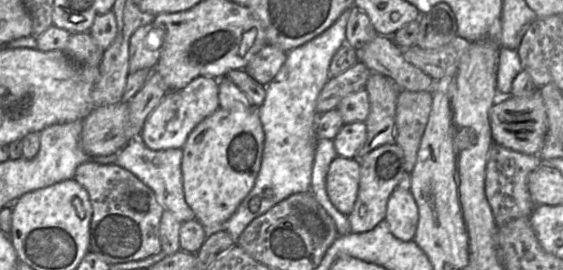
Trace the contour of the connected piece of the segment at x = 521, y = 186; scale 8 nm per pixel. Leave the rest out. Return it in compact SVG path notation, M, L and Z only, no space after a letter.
M492 142L486 165L484 189L497 226L512 219L530 216L535 204L528 190L527 179L542 163L539 154L520 153Z

